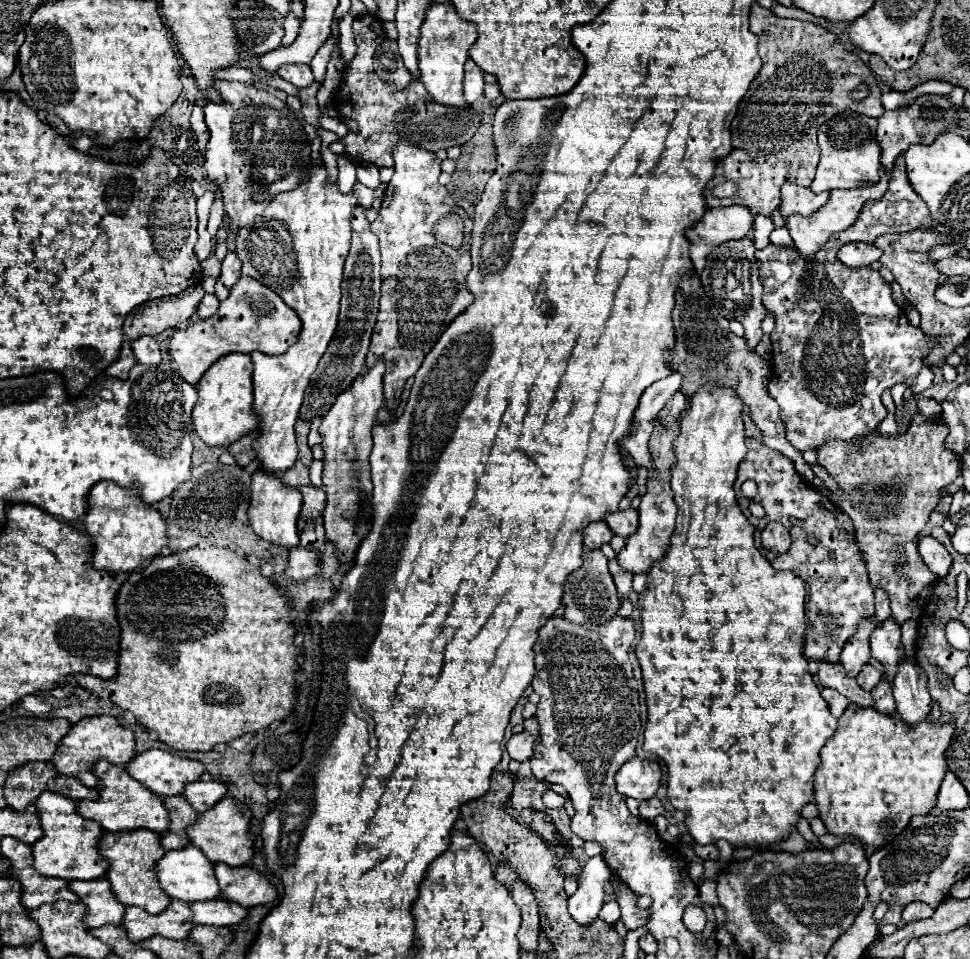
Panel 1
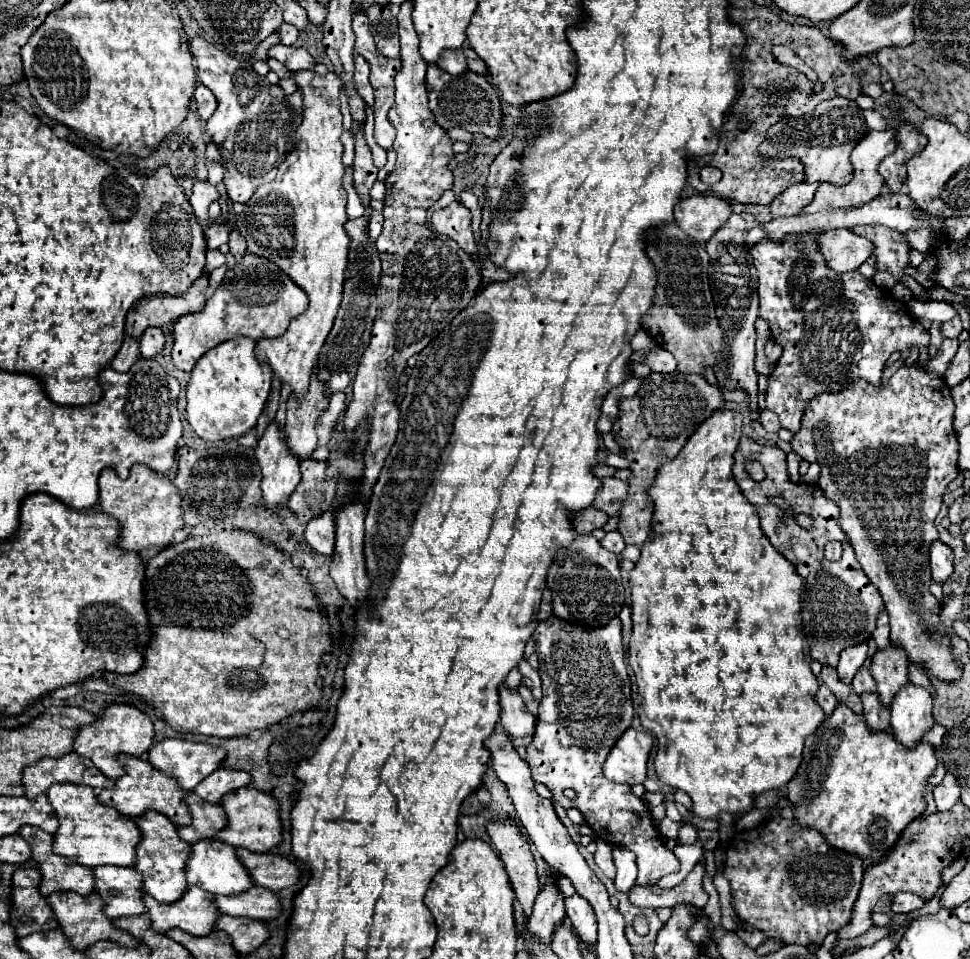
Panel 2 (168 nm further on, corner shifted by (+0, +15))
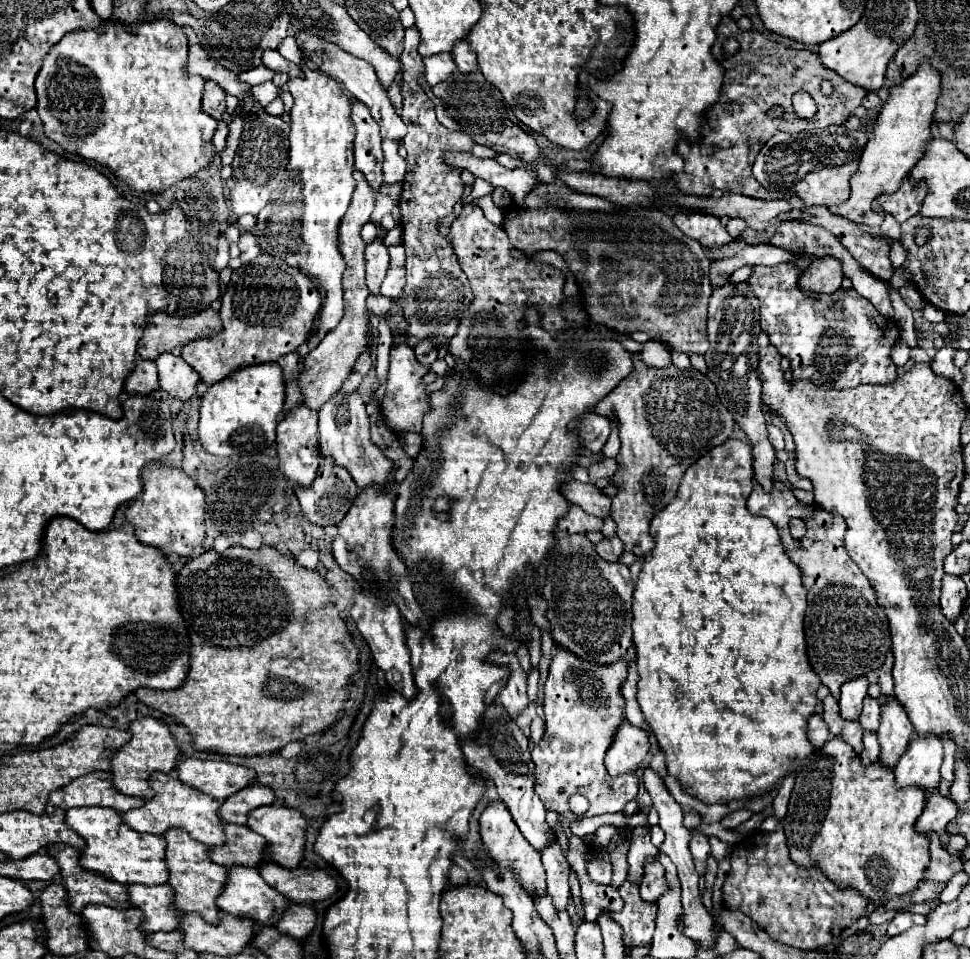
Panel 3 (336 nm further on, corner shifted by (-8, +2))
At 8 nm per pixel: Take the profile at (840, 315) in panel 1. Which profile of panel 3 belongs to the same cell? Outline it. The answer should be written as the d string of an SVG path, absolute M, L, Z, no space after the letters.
M777 264L777 266L755 266L753 276L747 280L753 292L759 298L761 310L761 330L769 336L771 344L791 360L793 382L809 380L815 386L825 386L831 390L849 390L859 384L891 384L897 378L897 366L891 360L891 350L899 340L899 328L895 320L887 320L877 314L871 302L855 292L837 292L837 294L805 294L797 286L797 278L803 274L803 268L797 264Z

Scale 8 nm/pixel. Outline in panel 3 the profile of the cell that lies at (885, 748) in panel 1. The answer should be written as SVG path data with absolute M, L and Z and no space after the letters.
M831 738L829 742L825 742L825 746L821 746L821 750L815 750L809 758L805 758L805 762L801 764L797 778L795 778L795 788L789 800L789 810L787 816L783 818L783 828L785 828L785 836L787 836L787 844L791 850L791 858L793 862L797 862L799 866L821 866L821 870L827 874L829 880L833 880L837 886L853 886L857 890L861 890L861 894L869 900L873 900L877 906L887 904L887 900L895 898L895 896L903 896L909 894L917 888L917 884L923 878L923 870L929 864L929 834L917 834L915 822L921 816L921 810L925 810L925 798L927 798L927 790L921 790L919 786L905 786L905 788L897 788L895 786L895 772L887 770L887 766L881 766L881 762L871 762L869 766L865 766L861 762L861 758L857 754L853 754L851 746L845 746L845 742L841 742L841 738Z

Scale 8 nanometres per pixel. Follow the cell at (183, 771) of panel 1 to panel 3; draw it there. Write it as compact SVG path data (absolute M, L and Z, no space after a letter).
M185 758L177 762L175 776L181 782L193 786L195 790L209 794L211 798L225 800L227 796L251 784L255 778L255 772L251 768L237 766L225 760L215 762L215 760Z

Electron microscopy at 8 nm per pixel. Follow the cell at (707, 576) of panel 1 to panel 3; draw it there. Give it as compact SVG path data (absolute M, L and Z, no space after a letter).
M727 440L721 446L709 450L685 472L675 498L651 520L651 534L655 538L655 548L645 556L635 592L633 592L633 642L637 648L637 702L645 720L649 722L657 742L665 754L667 772L677 778L685 794L701 800L703 804L729 804L733 800L751 800L755 796L775 790L779 782L793 774L801 766L803 758L813 752L813 744L807 738L807 718L817 706L817 688L821 680L807 658L807 644L803 632L803 616L807 608L807 590L801 584L799 568L787 558L777 528L767 518L757 518L747 512L745 502L751 494L753 478L753 454L749 444L743 440Z

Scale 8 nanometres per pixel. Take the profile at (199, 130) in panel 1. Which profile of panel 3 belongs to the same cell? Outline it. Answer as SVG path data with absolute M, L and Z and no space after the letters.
M207 82L205 84L205 94L203 94L203 110L205 114L213 116L215 120L223 120L223 112L225 112L225 92L221 90L221 86L217 86L215 82Z

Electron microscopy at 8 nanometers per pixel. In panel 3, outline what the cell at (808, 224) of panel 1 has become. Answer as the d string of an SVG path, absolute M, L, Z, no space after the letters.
M921 62L919 70L913 76L909 76L897 86L891 86L891 94L877 116L875 130L863 148L859 170L851 178L851 198L845 204L829 208L833 214L845 216L857 224L873 228L881 224L883 216L881 212L873 210L873 204L879 194L895 192L901 186L903 178L921 158L923 152L921 148L931 140L929 126L933 122L937 96L939 96L939 72L933 70L927 62Z

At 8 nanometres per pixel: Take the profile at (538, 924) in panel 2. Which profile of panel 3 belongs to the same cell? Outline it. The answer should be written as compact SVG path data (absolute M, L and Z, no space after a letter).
M559 844L545 848L541 858L543 858L545 872L547 872L547 894L553 898L555 910L567 910L569 898L571 898L569 884L567 884L569 862L563 856Z

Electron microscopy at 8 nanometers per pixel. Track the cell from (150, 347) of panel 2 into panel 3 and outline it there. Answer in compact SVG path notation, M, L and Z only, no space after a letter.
M161 354L161 358L155 360L159 368L159 386L173 398L191 398L197 392L199 376L197 372L187 366L187 362L181 356L175 354Z

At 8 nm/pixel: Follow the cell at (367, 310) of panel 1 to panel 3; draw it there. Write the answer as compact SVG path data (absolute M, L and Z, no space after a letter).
M351 98L353 108L351 108L351 120L355 122L357 128L357 138L355 138L355 168L363 172L365 180L369 182L373 194L375 194L375 204L389 204L389 196L381 194L381 182L383 182L383 150L381 150L381 136L377 130L377 122L373 122L373 116L369 114L369 108L357 100Z

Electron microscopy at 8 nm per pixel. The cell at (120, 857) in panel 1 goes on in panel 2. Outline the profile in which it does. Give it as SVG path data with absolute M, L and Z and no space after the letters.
M149 811L143 817L137 819L137 827L143 835L141 843L137 845L137 863L135 869L143 875L143 891L149 893L151 897L155 897L159 903L175 903L179 901L189 883L185 877L185 867L187 867L187 859L191 853L191 845L181 841L179 833L177 833L177 825L173 825L173 821L169 821L169 817L157 813L157 811Z

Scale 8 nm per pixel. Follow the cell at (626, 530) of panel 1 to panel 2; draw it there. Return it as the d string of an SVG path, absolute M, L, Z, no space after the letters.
M605 477L601 479L601 489L593 501L593 507L605 511L607 515L617 515L621 501L627 497L627 481Z

